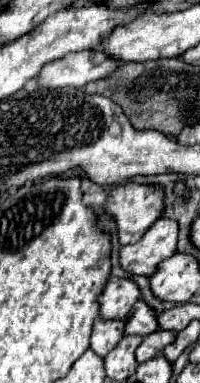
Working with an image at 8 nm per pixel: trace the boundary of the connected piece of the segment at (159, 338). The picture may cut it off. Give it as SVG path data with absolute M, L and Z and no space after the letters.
M156 330L156 332L152 332L136 348L136 362L142 364L142 362L158 356L164 350L164 346L168 346L168 344L174 342L174 338L176 338L176 334L168 332L168 330Z

